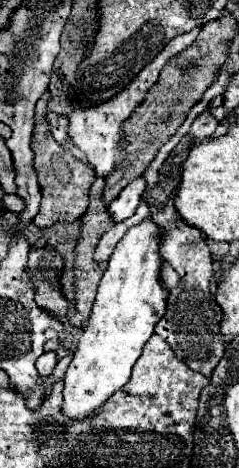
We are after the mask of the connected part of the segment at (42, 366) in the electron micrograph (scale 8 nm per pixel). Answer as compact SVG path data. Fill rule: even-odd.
M45 352L45 354L37 360L37 370L41 372L43 378L45 378L45 376L51 376L55 364L57 364L57 354L55 354L55 352Z

